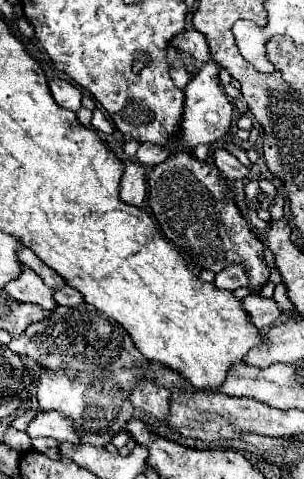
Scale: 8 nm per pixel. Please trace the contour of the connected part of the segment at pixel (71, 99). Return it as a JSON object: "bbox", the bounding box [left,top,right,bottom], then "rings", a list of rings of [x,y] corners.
{"bbox":[49,78,81,112],"rings":[[[53,78],[49,82],[49,88],[51,88],[55,102],[61,108],[67,108],[67,110],[73,110],[73,112],[77,112],[81,108],[81,92],[71,82],[67,82],[63,78]]]}

